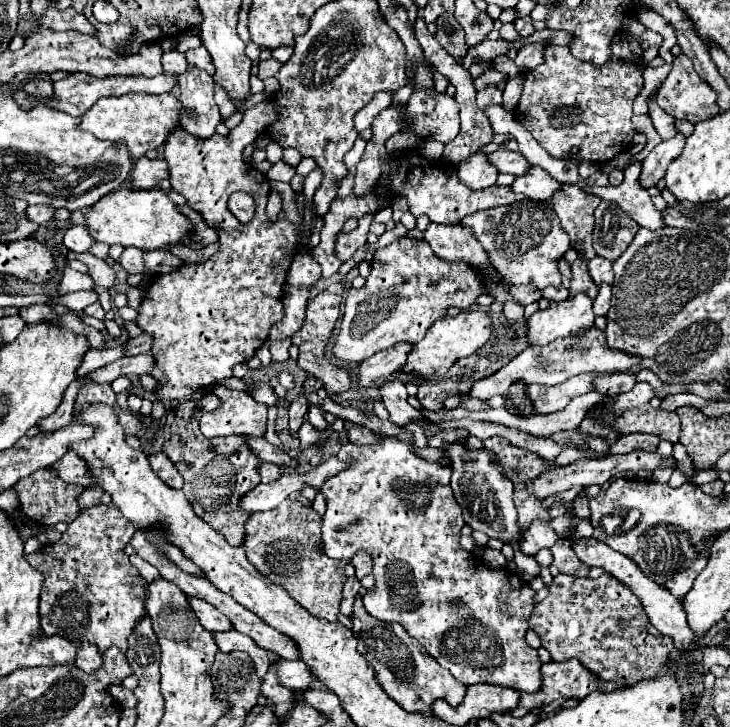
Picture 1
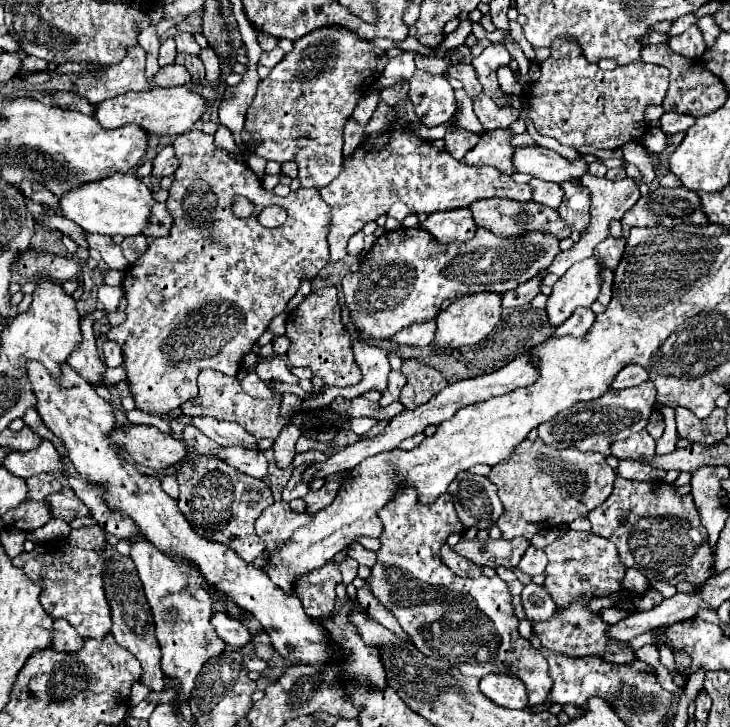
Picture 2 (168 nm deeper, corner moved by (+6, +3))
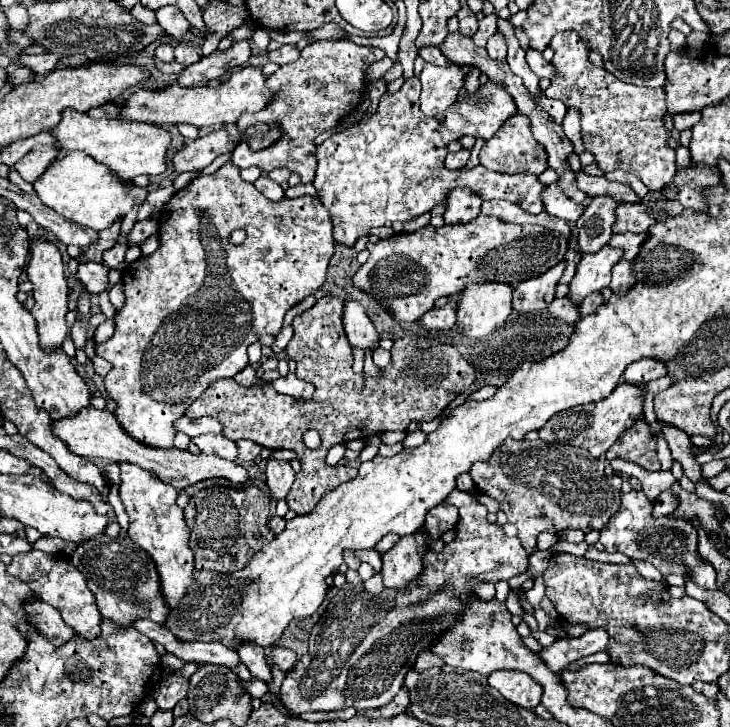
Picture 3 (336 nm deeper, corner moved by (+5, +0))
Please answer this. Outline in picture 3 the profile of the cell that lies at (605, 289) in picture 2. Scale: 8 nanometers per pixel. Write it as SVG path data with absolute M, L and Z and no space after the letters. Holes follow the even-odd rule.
M621 259L615 267L613 267L613 279L611 279L611 289L617 295L625 295L625 291L629 291L633 285L637 283L635 273L633 273L633 263L627 259Z

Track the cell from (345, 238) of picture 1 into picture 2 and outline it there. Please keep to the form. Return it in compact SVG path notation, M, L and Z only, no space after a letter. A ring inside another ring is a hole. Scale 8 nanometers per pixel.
M358 232L348 242L348 254L350 256L358 256L362 252L362 248L364 248L364 232Z

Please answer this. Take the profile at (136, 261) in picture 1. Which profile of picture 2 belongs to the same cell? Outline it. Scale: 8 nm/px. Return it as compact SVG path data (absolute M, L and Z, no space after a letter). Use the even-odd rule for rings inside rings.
M88 236L88 244L90 248L96 248L102 254L102 260L114 268L114 270L126 270L128 268L128 260L122 254L122 248L118 244L112 242L112 238L108 236Z

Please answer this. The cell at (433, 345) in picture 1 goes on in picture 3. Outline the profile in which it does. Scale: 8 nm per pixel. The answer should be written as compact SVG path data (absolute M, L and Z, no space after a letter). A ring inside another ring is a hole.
M473 283L469 287L465 287L465 291L461 293L461 301L459 301L459 311L457 311L457 327L463 335L467 337L485 337L491 331L495 331L499 325L505 323L505 319L511 313L511 293L513 293L513 285L509 283Z

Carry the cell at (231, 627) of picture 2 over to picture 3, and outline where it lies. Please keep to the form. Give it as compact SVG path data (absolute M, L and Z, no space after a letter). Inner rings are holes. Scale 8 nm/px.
M247 643L245 647L239 647L237 653L241 657L241 663L247 665L247 669L251 671L253 677L257 677L257 679L261 679L265 683L273 681L273 673L271 673L271 667L267 663L263 647L259 647L255 643Z

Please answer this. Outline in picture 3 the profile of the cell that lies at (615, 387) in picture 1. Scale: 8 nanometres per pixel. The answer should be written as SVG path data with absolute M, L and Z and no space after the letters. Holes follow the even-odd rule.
M643 357L643 359L631 363L625 369L623 381L627 381L627 383L647 383L647 381L659 379L663 375L667 375L665 363L661 363L659 359L653 359L653 357Z

